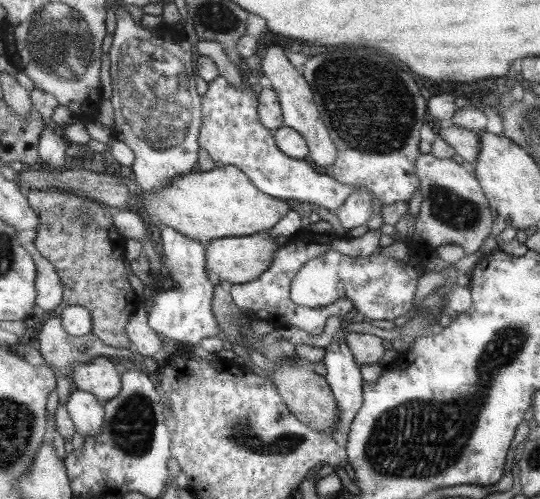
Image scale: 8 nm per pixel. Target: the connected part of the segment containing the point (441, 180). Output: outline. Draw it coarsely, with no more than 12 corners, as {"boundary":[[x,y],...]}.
{"boundary":[[416,158],[411,241],[466,255],[494,213],[476,176],[451,158]]}

